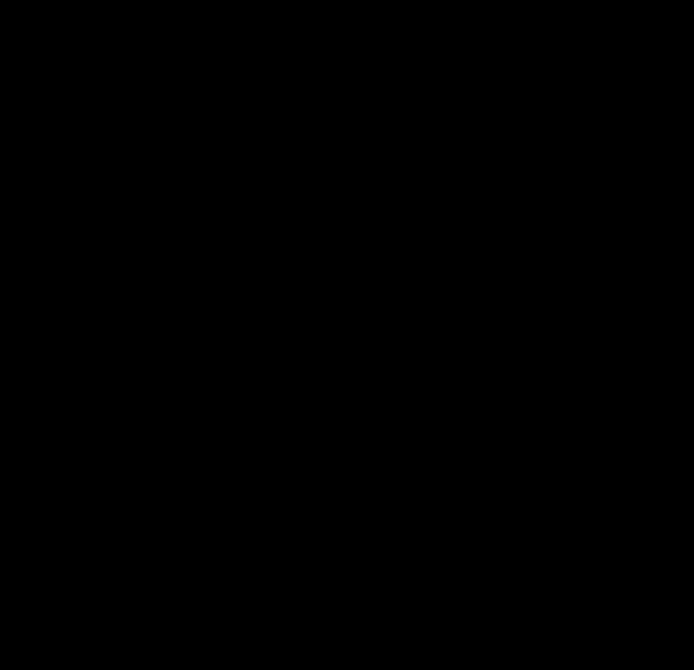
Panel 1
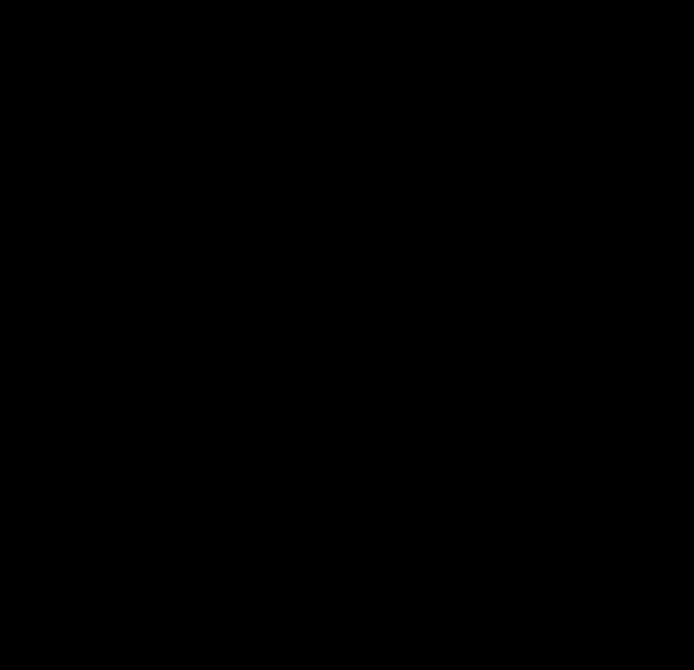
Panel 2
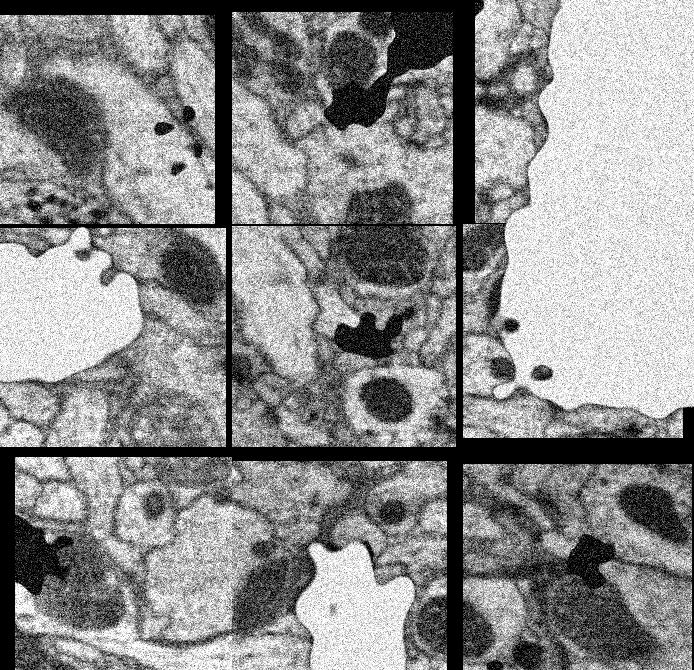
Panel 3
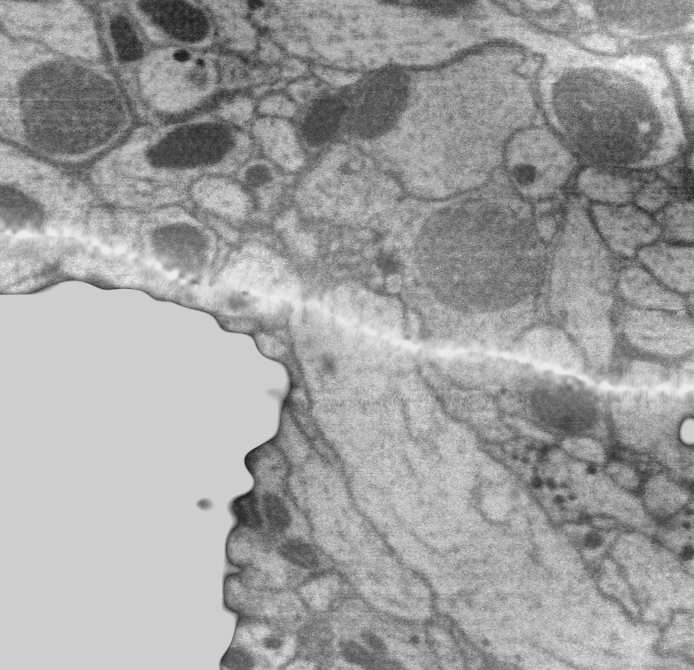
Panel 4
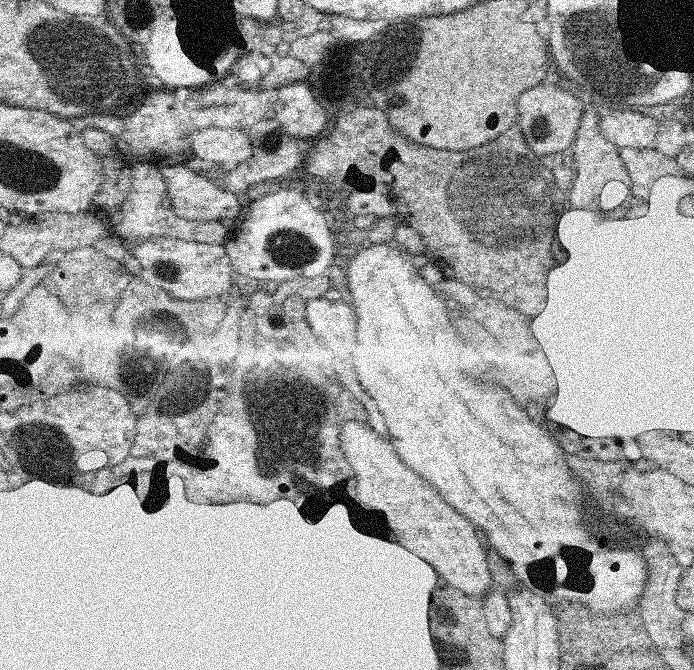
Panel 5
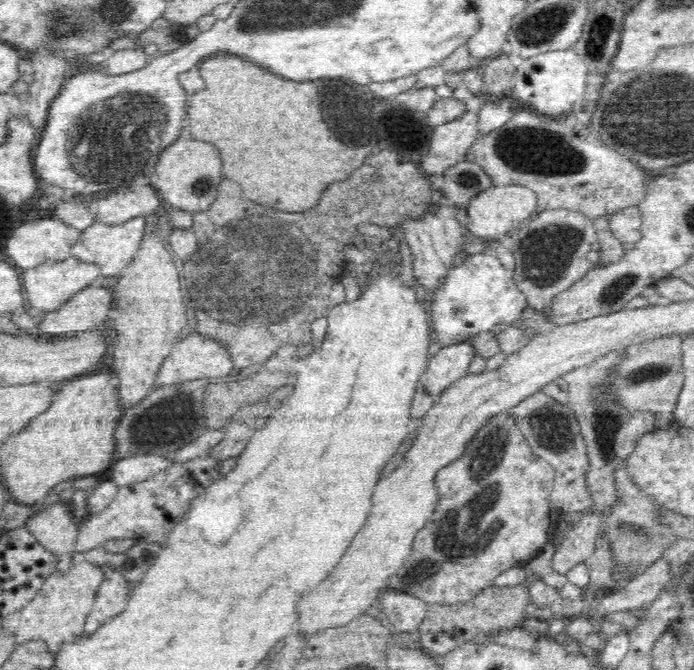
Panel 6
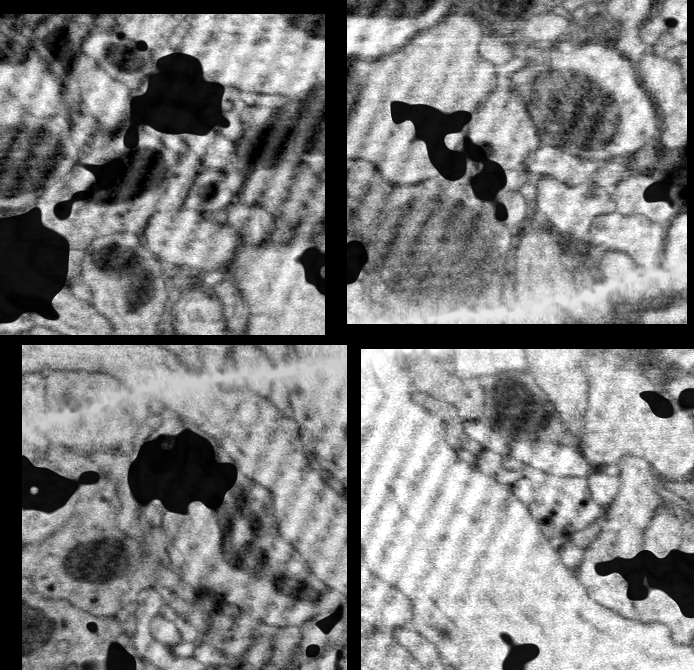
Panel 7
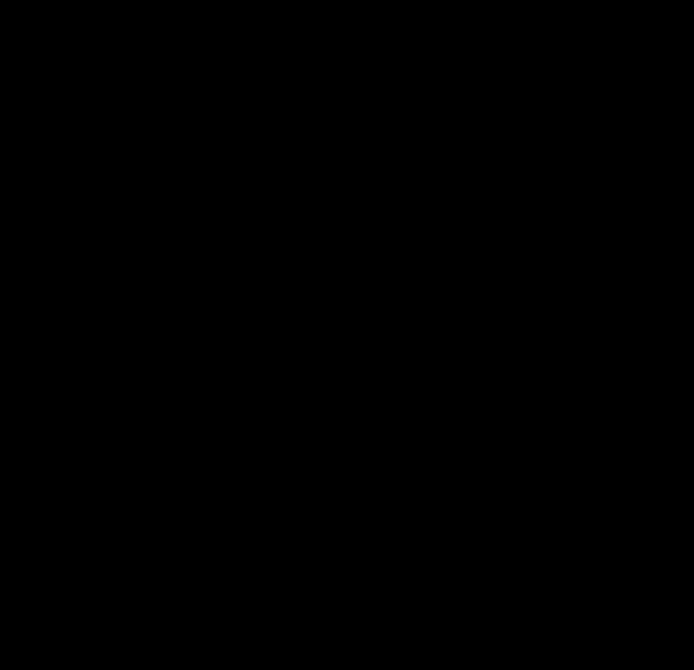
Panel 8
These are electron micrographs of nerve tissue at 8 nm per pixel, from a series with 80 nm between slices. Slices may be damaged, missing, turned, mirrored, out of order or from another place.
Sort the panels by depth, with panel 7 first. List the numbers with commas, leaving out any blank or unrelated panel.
7, 6, 4, 5, 3

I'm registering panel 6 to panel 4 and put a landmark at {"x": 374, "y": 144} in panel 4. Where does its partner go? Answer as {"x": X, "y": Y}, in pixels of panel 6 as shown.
{"x": 354, "y": 156}

